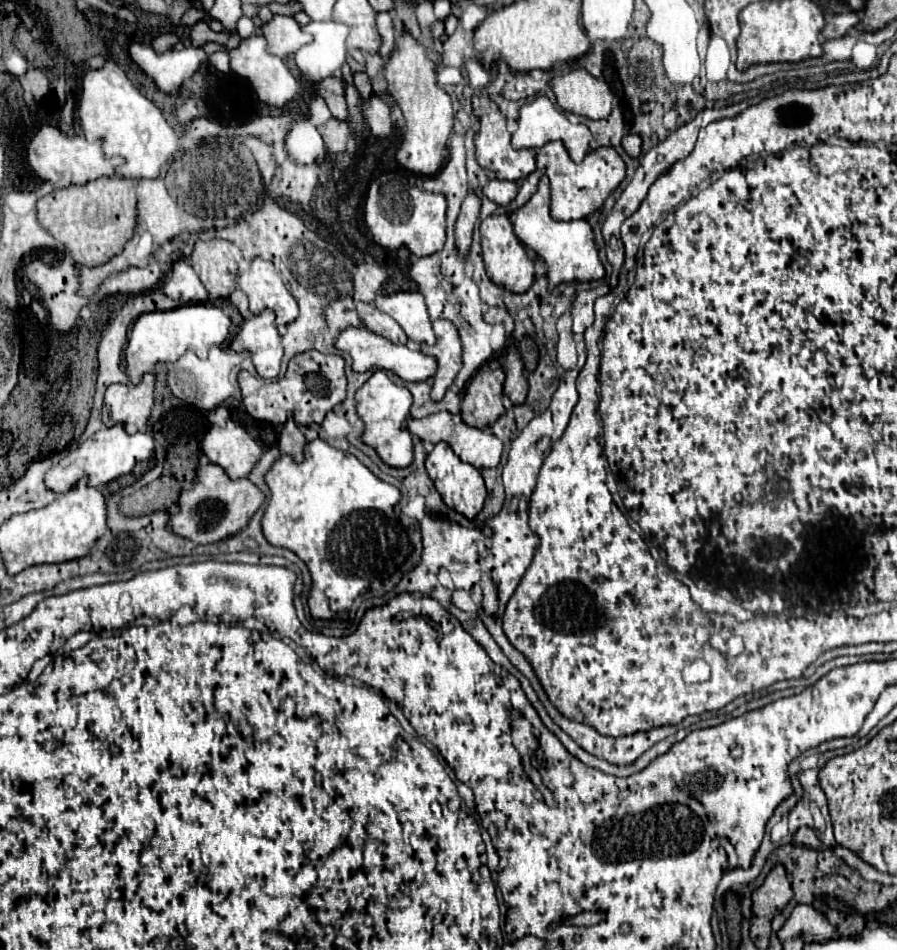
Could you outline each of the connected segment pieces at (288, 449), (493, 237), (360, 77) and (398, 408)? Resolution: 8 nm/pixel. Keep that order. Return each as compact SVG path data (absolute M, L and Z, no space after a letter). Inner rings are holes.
M289 419L285 425L283 425L283 431L281 431L281 441L279 441L279 449L283 455L291 455L293 459L301 461L303 459L303 447L305 447L305 437L303 433L297 429L297 425L293 423L293 419Z
M491 213L487 219L481 221L481 247L483 247L483 259L487 275L493 279L493 283L503 285L505 289L513 293L525 293L533 281L533 259L529 257L523 243L513 233L513 223L507 213Z
M355 73L355 87L357 87L357 91L361 93L361 97L363 99L367 99L367 97L371 97L371 83L369 83L369 77L365 75L365 73Z
M375 371L365 381L365 385L357 389L355 401L357 401L357 415L365 423L363 441L367 445L371 445L387 465L391 465L391 467L409 467L409 463L413 461L413 441L411 441L409 431L403 427L403 421L407 419L409 407L413 403L413 397L409 395L409 389L397 387L385 375L385 371Z

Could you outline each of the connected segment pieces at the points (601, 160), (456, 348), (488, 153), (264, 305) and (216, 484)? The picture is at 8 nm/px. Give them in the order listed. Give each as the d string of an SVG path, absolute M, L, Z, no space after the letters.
M551 141L537 151L537 169L551 181L551 215L561 221L585 219L597 211L625 177L625 163L613 147L589 151L581 163L575 163L561 141Z
M435 319L433 329L437 333L437 343L435 345L423 343L421 351L425 355L433 355L439 363L437 373L433 377L433 391L431 391L433 399L439 401L455 381L459 369L463 367L463 361L461 361L461 339L457 327L447 319Z
M473 97L473 111L481 121L481 129L475 135L475 155L483 169L491 169L497 173L497 179L509 179L519 181L525 179L531 171L535 171L535 155L531 149L513 149L511 147L511 133L505 125L505 115L499 111L499 107L491 101L481 101L479 97Z
M253 259L251 267L239 275L239 287L249 297L249 309L259 315L263 309L277 313L277 325L287 325L299 315L297 301L287 291L271 261Z
M201 465L197 471L195 487L181 493L179 513L171 515L169 525L173 527L173 531L177 531L177 535L193 539L193 543L215 543L241 531L263 501L265 495L249 479L231 481L223 467Z

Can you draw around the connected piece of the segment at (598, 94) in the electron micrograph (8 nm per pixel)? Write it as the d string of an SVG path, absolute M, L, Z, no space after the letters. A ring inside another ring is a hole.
M575 69L567 75L551 79L559 107L589 119L603 119L611 113L613 93L603 79L593 77L585 69Z

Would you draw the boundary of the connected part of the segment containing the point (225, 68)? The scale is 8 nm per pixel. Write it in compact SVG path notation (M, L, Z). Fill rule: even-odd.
M218 51L209 56L209 62L221 72L226 73L230 71L230 59L227 51Z

